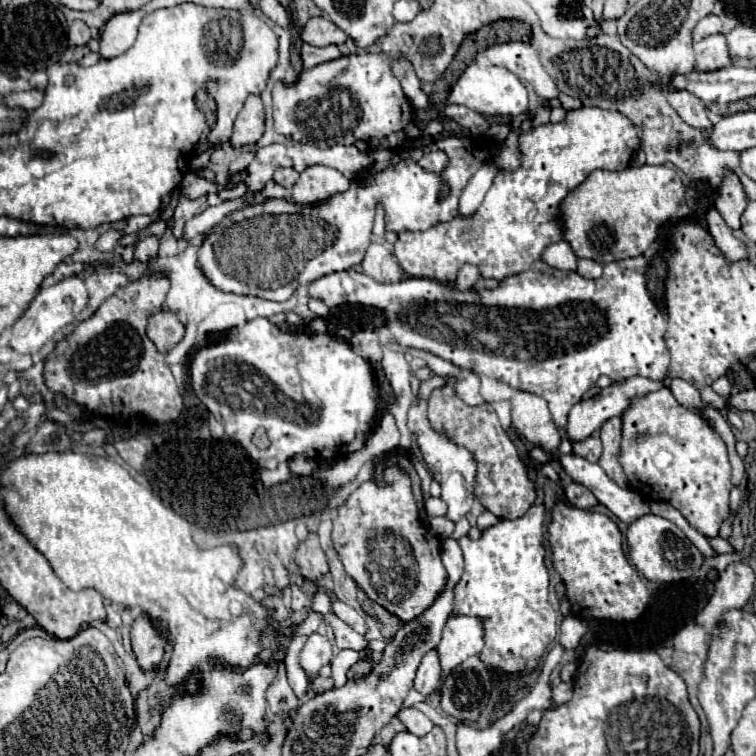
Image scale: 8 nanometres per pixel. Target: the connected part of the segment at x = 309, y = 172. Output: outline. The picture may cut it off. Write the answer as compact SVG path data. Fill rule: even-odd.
M311 165L307 167L297 183L293 185L293 201L303 205L315 205L325 201L327 197L347 191L349 179L343 177L337 169L325 167L325 165Z

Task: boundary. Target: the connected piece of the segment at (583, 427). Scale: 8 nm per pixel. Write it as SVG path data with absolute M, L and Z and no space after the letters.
M631 377L623 383L613 383L611 387L603 389L597 397L577 403L567 419L567 437L571 443L585 441L597 431L607 419L621 415L633 397L645 395L649 391L659 391L665 387L661 381L651 381L643 377Z

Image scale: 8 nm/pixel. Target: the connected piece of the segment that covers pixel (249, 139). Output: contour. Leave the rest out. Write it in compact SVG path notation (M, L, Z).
M249 95L243 111L235 119L231 143L235 147L255 145L265 133L265 109L259 95Z

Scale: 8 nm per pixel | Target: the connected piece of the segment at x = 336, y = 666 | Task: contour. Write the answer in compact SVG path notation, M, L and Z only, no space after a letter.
M343 649L339 651L333 661L331 661L331 669L333 669L333 681L335 681L335 687L343 687L347 683L347 677L345 673L349 671L351 665L355 665L359 661L359 653L353 651L353 649Z

